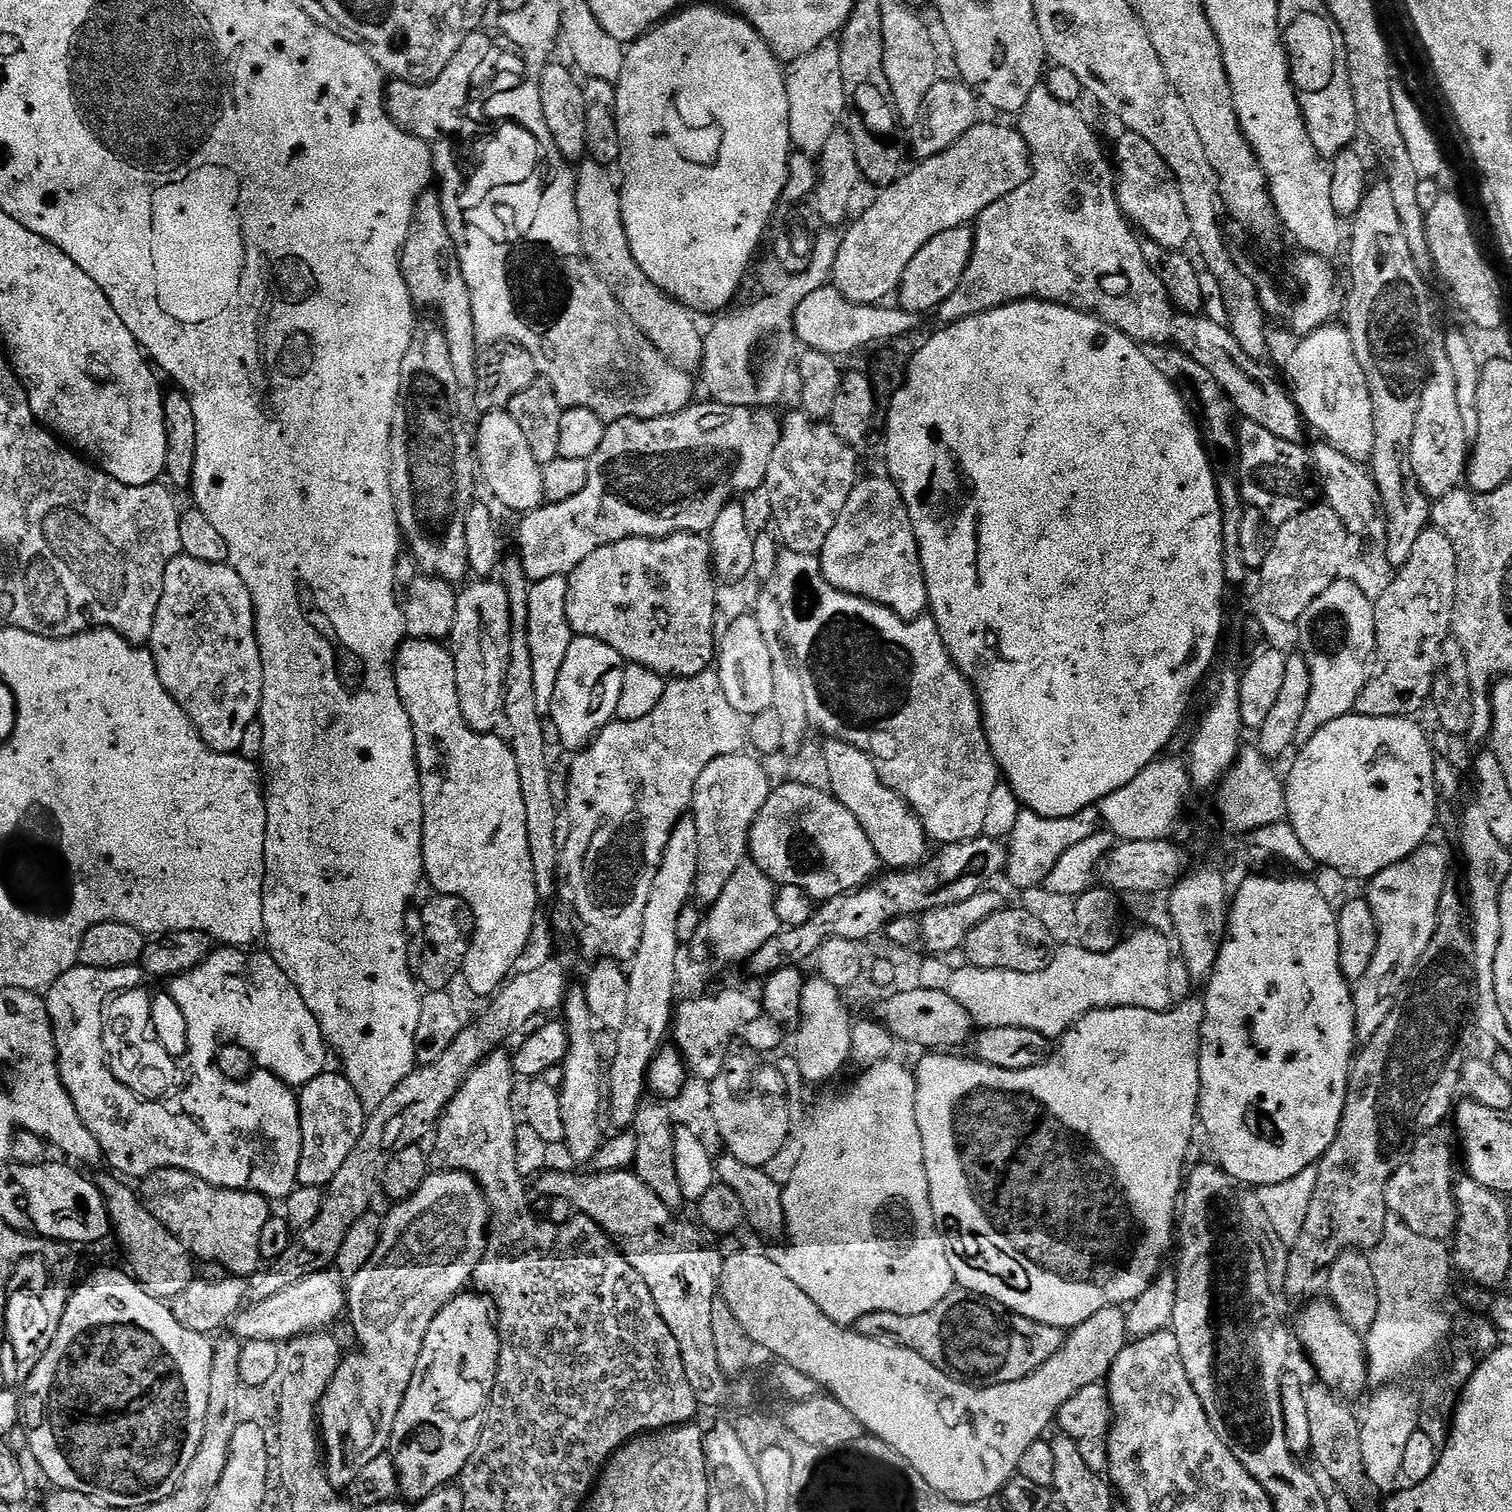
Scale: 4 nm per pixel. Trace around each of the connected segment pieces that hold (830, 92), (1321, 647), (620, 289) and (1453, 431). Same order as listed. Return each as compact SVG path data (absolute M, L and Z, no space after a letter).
M835 39L826 41L822 46L810 50L802 58L787 65L786 98L790 98L790 138L795 151L813 158L830 142L830 134L841 127L840 119L844 108L849 107L846 86L842 82L842 50Z
M1336 580L1332 586L1325 593L1322 593L1320 597L1312 604L1311 611L1313 613L1317 613L1316 617L1312 620L1312 653L1307 653L1306 659L1308 661L1308 668L1312 671L1312 690L1310 692L1310 698L1308 699L1308 709L1306 710L1306 714L1302 718L1302 722L1300 723L1297 739L1302 742L1307 742L1318 732L1318 730L1324 727L1325 724L1329 724L1332 720L1337 720L1338 718L1342 718L1343 716L1349 715L1355 709L1356 703L1358 702L1358 698L1362 694L1362 690L1368 685L1368 677L1372 675L1372 665L1376 659L1376 605L1375 603L1366 596L1354 584L1354 582L1350 581L1338 581Z
M588 158L579 165L578 171L575 173L576 205L580 215L580 237L584 243L584 252L588 255L588 261L596 267L598 275L606 282L606 286L610 286L610 290L622 306L622 310L626 310L626 314L639 326L642 334L646 334L646 338L650 338L650 342L654 342L654 346L658 346L658 350L666 359L679 365L684 372L695 373L695 368L697 371L704 362L705 337L702 328L700 332L699 322L696 321L699 320L697 313L685 304L677 302L672 296L665 294L646 276L642 266L634 258L630 248L630 238L626 234L626 226L622 220L620 190L617 181L615 179L612 181L612 176L608 172L611 171L605 165L598 164L595 160Z
M1444 362L1438 372L1439 368L1422 394L1418 426L1412 443L1412 469L1429 498L1445 496L1461 487L1466 480L1470 459L1469 421L1462 414L1456 397L1456 379L1452 368Z

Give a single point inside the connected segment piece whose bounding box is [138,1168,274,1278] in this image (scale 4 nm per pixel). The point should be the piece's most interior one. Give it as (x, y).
(218, 1225)

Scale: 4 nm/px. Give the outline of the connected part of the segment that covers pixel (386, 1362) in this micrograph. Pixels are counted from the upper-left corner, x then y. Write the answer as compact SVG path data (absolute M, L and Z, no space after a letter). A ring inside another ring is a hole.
M433 1171L409 1200L401 1200L393 1208L396 1209L392 1213L387 1213L384 1233L370 1262L366 1262L366 1266L362 1266L362 1270L351 1277L346 1288L346 1308L350 1316L352 1312L352 1328L360 1343L360 1356L352 1356L349 1360L347 1357L341 1363L320 1403L322 1444L326 1449L328 1479L339 1481L341 1485L355 1485L361 1468L373 1456L385 1455L398 1410L406 1398L410 1382L416 1377L418 1358L423 1356L426 1334L440 1311L467 1289L464 1287L475 1277L480 1259L488 1248L488 1199L484 1196L484 1189L470 1174Z

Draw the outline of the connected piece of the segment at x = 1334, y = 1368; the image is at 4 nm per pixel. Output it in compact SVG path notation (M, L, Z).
M1316 1298L1311 1301L1312 1304L1309 1306L1308 1309L1305 1310L1304 1313L1300 1316L1300 1336L1298 1332L1298 1340L1300 1343L1300 1340L1302 1343L1304 1343L1304 1348L1306 1351L1308 1351L1308 1356L1310 1359L1312 1359L1312 1364L1314 1367L1316 1367L1316 1372L1321 1381L1323 1381L1324 1384L1328 1385L1333 1392L1339 1394L1341 1397L1344 1398L1351 1398L1350 1396L1360 1396L1364 1392L1364 1387L1369 1387L1370 1384L1370 1377L1368 1374L1368 1349L1366 1347L1366 1340L1363 1335L1359 1331L1356 1331L1351 1327L1351 1325L1348 1324L1348 1321L1344 1319L1343 1314L1339 1311L1339 1309L1334 1305L1332 1300L1328 1298Z

